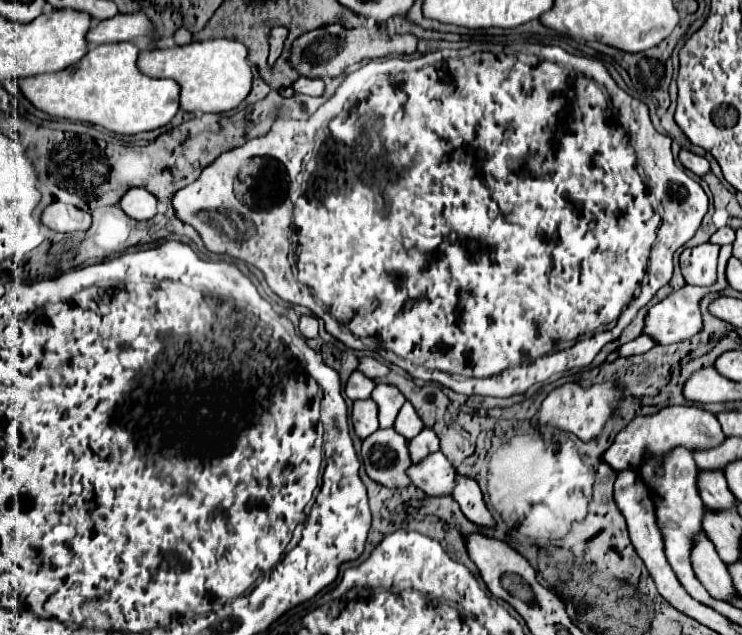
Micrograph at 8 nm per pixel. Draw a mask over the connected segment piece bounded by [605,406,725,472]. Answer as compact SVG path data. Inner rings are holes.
M667 406L661 408L655 414L649 416L635 416L613 440L613 444L605 452L605 462L613 470L637 470L641 464L643 452L651 452L657 458L663 456L669 448L685 446L687 450L699 450L699 448L711 448L719 442L723 442L725 434L719 428L719 422L715 416L699 406Z

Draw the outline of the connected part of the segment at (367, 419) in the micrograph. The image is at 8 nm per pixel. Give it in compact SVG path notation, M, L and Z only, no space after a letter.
M367 398L367 400L355 400L353 402L351 420L353 420L355 434L361 440L367 438L369 434L373 434L379 428L379 422L377 422L377 404L371 398Z

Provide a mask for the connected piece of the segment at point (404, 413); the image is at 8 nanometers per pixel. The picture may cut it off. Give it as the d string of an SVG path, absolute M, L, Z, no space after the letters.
M405 402L405 404L403 404L403 408L399 410L399 414L397 414L397 418L395 418L393 428L395 428L399 434L403 434L407 440L411 440L411 436L415 436L415 434L423 428L423 422L421 422L421 418L417 416L415 408L411 406L411 402Z

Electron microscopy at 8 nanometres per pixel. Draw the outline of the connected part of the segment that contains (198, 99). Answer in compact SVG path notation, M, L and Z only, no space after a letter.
M180 28L175 33L177 45L173 48L155 48L139 52L139 70L153 78L171 78L179 84L179 108L185 112L229 112L235 110L245 96L251 92L251 66L247 62L247 48L241 46L235 40L219 38L219 40L207 40L207 42L190 42L191 35L186 28Z

